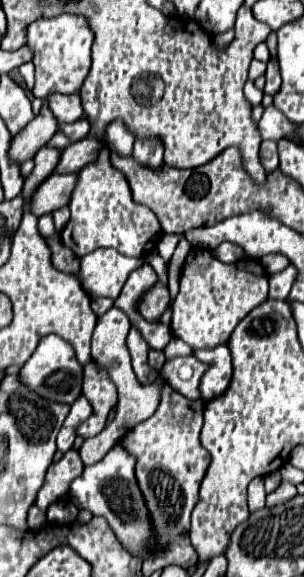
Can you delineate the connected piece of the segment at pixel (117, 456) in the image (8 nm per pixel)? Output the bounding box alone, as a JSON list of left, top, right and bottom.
[70,446,166,560]

